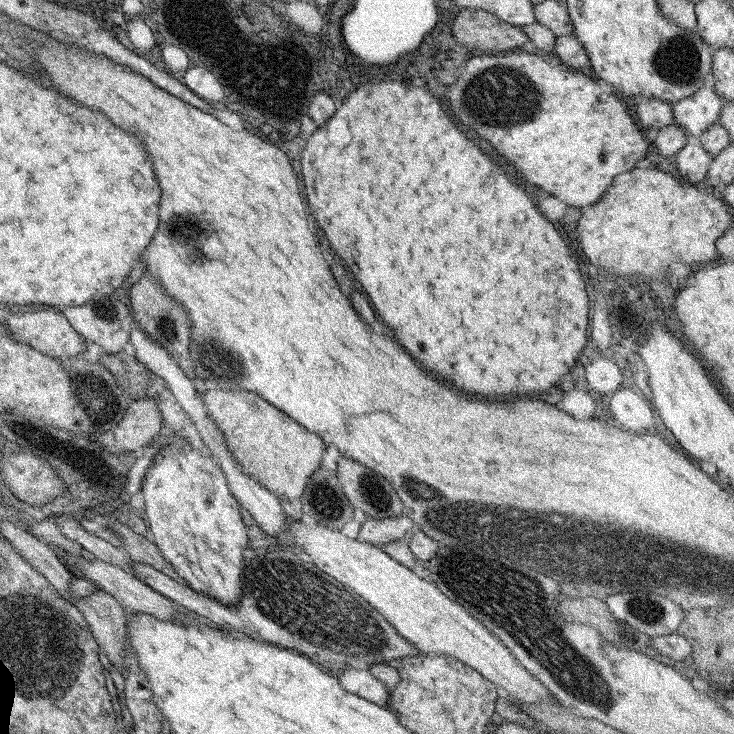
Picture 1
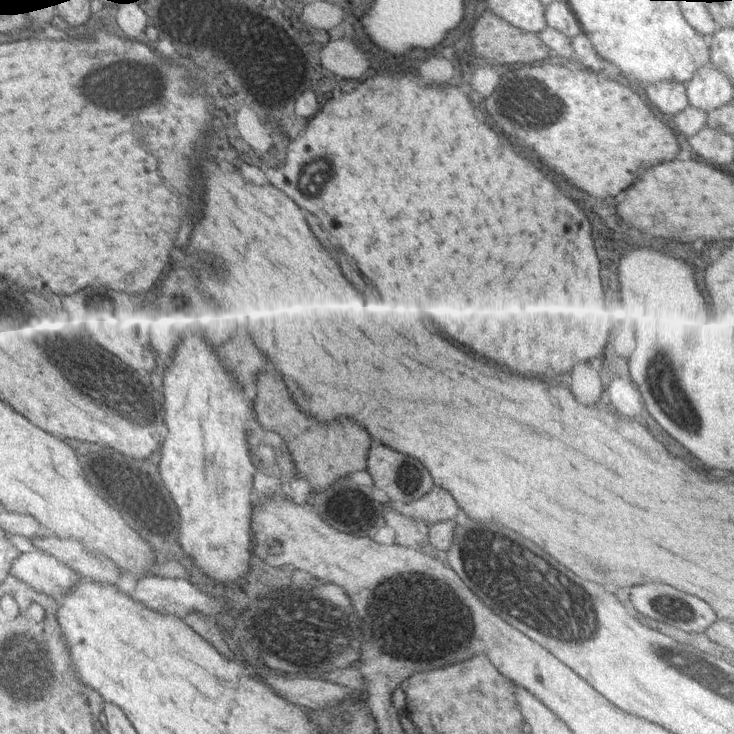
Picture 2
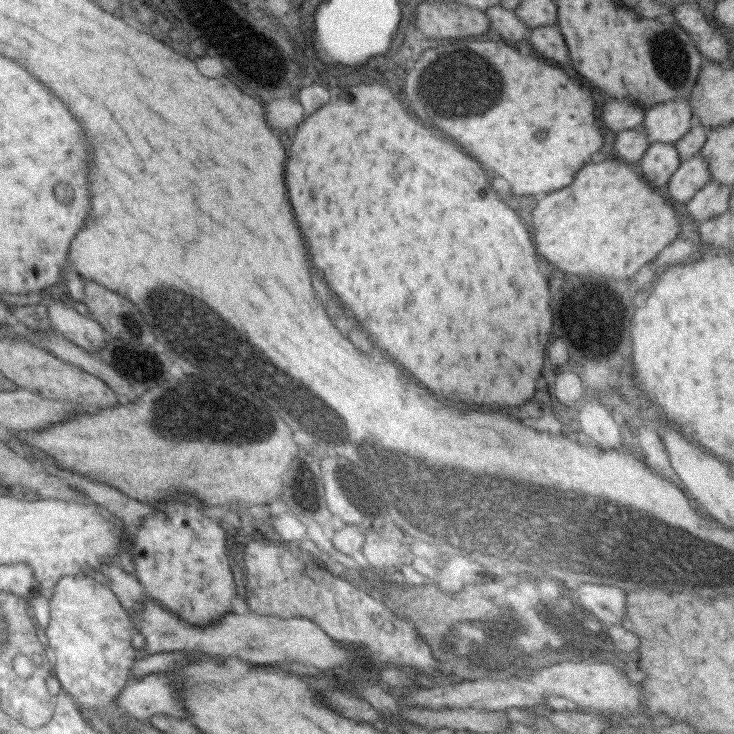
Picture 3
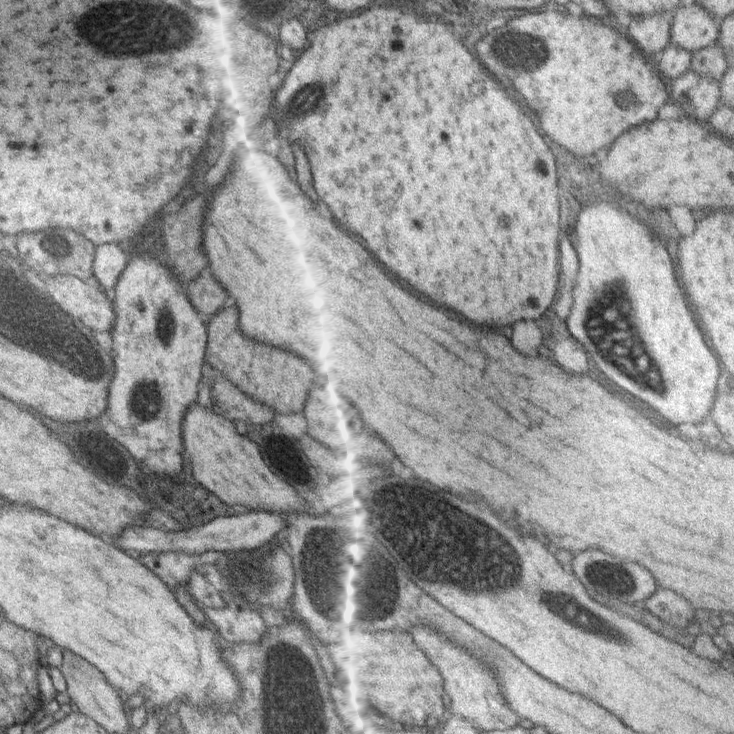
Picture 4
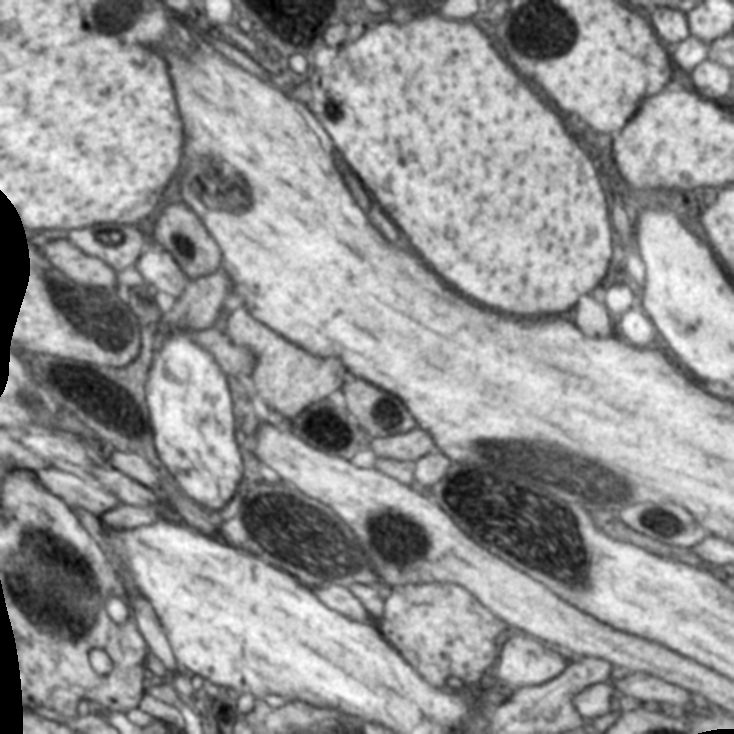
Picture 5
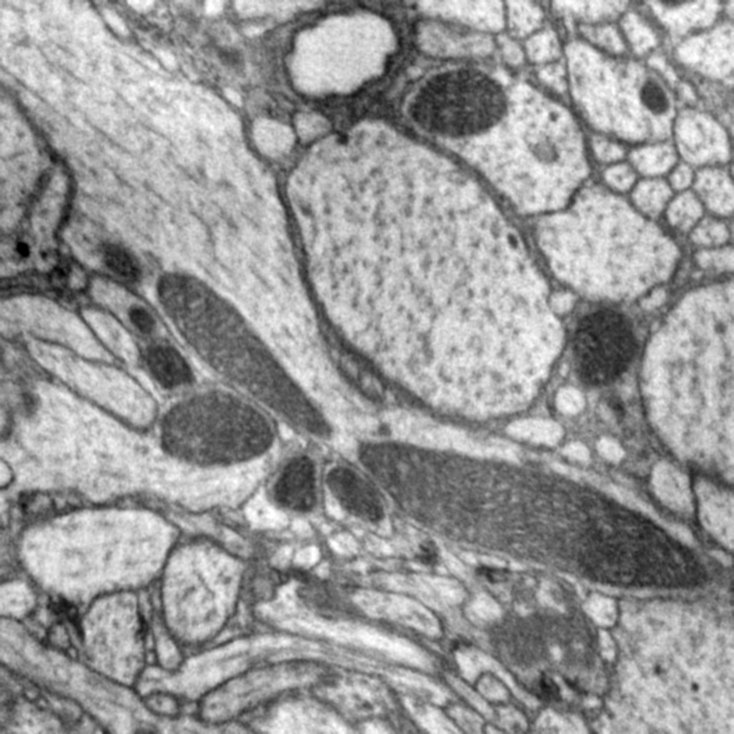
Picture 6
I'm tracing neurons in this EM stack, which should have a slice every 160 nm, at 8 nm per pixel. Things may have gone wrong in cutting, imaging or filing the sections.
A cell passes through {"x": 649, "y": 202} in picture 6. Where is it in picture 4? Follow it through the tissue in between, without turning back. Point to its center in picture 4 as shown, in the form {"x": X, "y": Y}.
{"x": 697, "y": 96}

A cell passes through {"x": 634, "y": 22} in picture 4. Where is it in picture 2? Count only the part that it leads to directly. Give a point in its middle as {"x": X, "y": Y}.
{"x": 669, "y": 98}

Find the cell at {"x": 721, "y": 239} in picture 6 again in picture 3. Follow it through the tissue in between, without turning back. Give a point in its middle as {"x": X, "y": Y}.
{"x": 712, "y": 200}

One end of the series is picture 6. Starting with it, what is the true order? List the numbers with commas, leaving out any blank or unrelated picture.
6, 3, 1, 5, 2, 4

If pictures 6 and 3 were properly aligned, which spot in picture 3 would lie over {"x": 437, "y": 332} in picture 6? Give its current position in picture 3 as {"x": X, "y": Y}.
{"x": 431, "y": 321}

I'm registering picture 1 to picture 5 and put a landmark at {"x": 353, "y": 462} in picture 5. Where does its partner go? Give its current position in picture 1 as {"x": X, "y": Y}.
{"x": 347, "y": 526}

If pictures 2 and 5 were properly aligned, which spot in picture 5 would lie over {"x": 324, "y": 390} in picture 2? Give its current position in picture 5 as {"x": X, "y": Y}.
{"x": 312, "y": 302}

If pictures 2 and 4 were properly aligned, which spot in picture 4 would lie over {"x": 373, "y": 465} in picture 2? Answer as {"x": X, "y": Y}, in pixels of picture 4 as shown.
{"x": 312, "y": 420}

